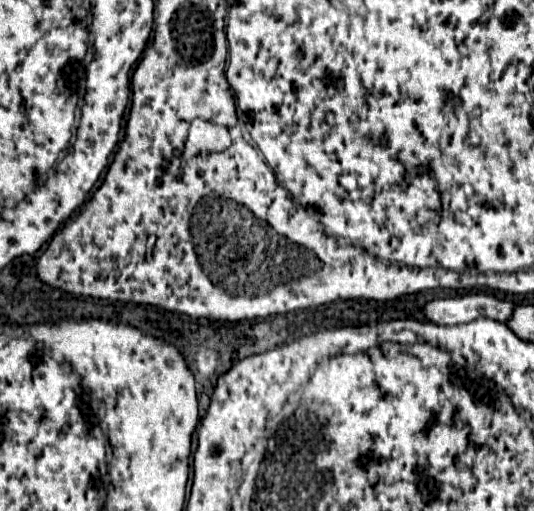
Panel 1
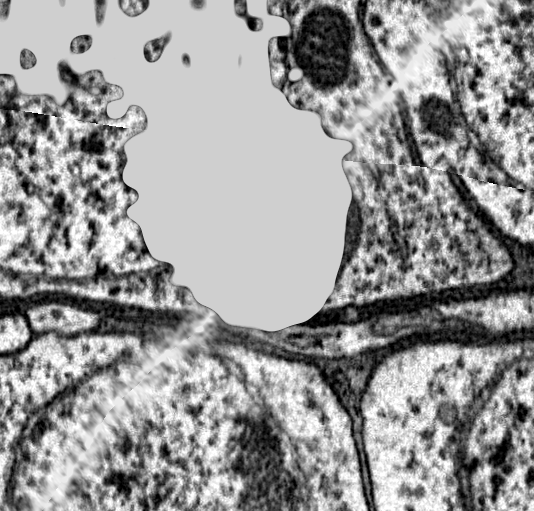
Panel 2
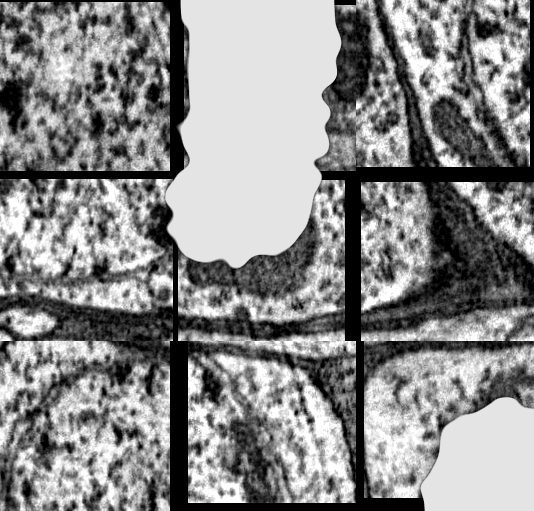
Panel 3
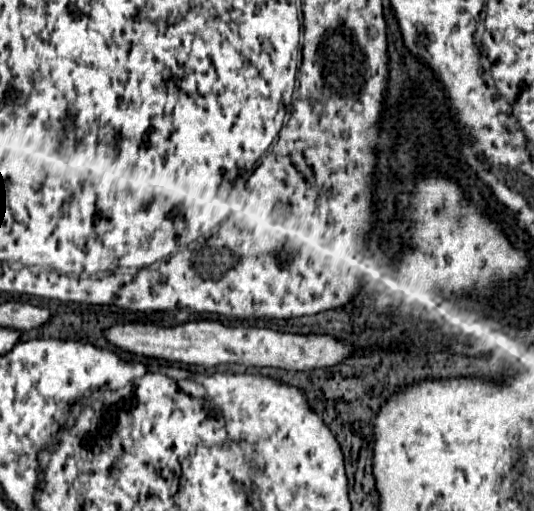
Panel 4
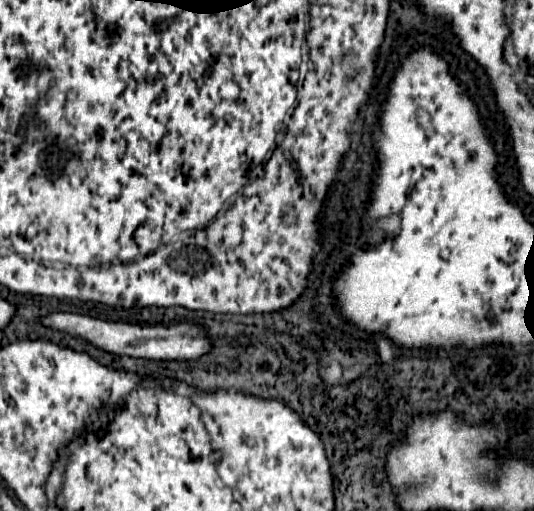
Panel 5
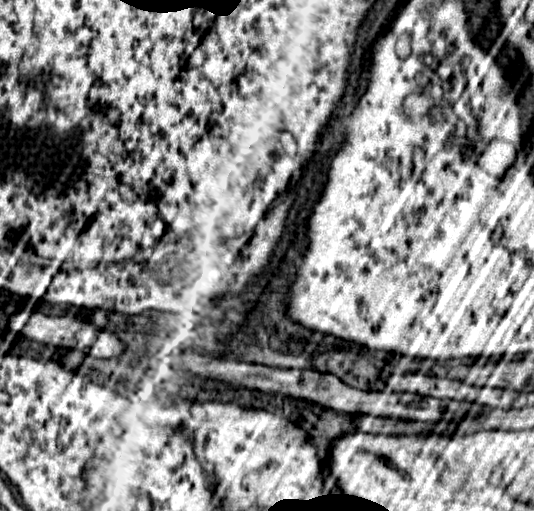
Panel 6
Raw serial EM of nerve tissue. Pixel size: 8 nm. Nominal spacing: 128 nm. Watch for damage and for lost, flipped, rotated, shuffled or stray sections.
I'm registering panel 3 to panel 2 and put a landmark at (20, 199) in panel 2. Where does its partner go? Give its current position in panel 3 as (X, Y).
(4, 200)

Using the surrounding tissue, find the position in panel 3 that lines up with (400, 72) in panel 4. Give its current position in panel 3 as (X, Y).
(403, 72)

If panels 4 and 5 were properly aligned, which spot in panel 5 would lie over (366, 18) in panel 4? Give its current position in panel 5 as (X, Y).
(373, 21)

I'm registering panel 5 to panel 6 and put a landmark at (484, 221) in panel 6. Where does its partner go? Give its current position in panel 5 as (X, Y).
(481, 228)

